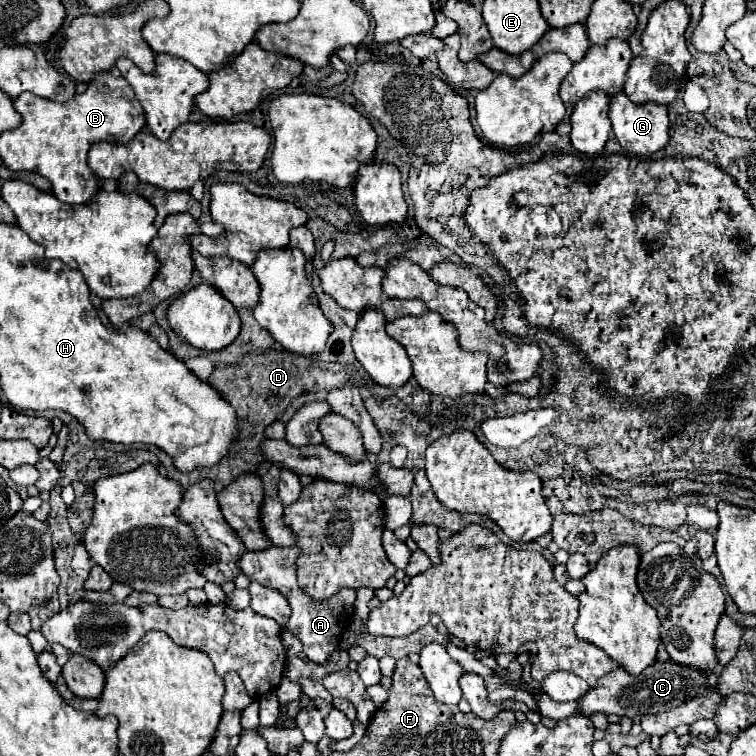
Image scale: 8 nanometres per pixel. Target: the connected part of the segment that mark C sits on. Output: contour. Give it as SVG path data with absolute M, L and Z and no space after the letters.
M656 662L654 666L646 668L642 676L630 676L624 672L624 668L616 668L610 674L606 674L602 680L598 680L596 688L590 688L586 696L578 700L578 712L584 716L590 716L594 712L604 712L606 716L644 716L644 714L660 714L664 710L670 710L686 700L690 694L698 694L698 688L706 684L708 674L692 670L692 668L682 668L678 664L666 664L666 662Z

